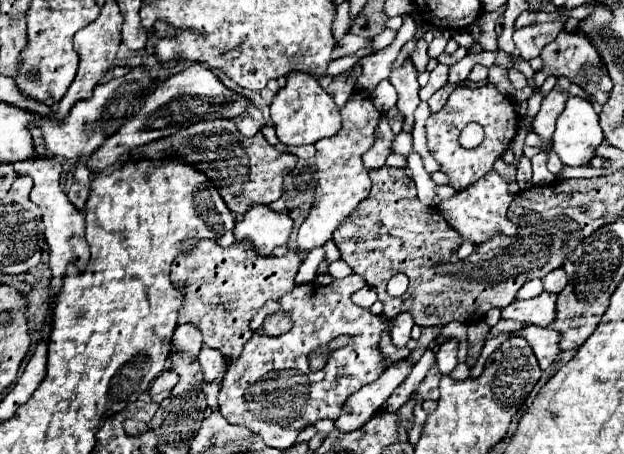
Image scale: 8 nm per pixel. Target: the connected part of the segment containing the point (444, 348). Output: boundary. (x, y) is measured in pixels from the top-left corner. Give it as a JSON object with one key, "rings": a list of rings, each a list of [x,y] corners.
{"rings":[[[451,338],[447,342],[443,342],[439,346],[439,352],[437,352],[437,366],[439,366],[439,372],[441,374],[451,374],[457,366],[457,340]]]}

